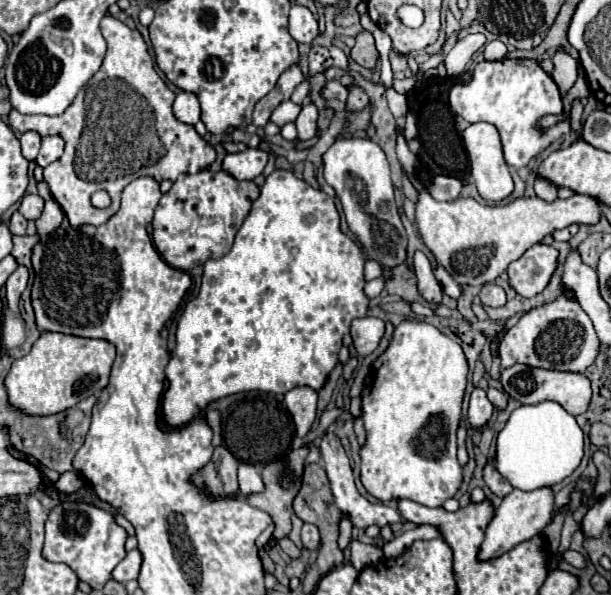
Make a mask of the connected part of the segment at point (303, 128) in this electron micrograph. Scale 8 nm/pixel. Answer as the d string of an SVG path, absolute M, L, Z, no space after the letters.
M312 103L302 106L302 110L295 122L300 141L307 141L315 136L318 117L319 111Z

